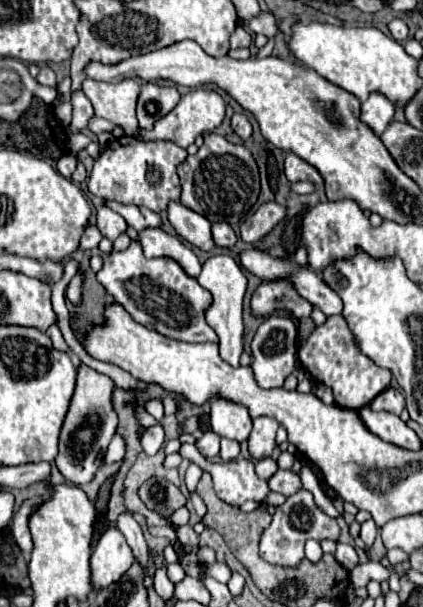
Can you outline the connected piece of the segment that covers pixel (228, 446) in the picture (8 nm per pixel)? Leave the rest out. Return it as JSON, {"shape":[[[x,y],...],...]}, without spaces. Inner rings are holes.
{"shape":[[[222,439],[222,445],[220,445],[222,461],[232,461],[238,455],[240,455],[240,443],[238,441],[230,441],[230,439]]]}

